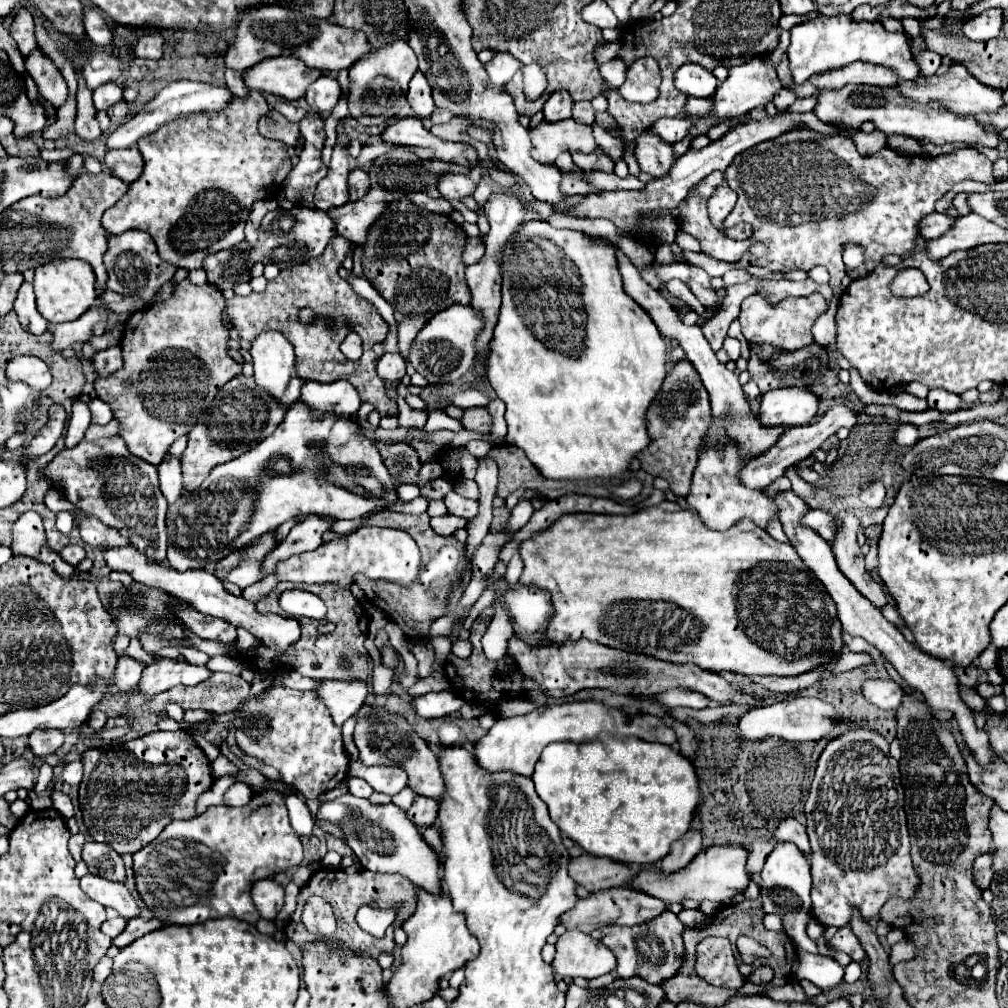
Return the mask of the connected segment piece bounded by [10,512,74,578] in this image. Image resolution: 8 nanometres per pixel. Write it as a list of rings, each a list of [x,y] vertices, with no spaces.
[[[24,512],[16,524],[14,524],[14,544],[10,548],[16,556],[26,556],[34,558],[42,564],[52,566],[52,570],[58,576],[72,578],[74,576],[74,566],[64,562],[56,552],[52,552],[46,544],[46,534],[42,520],[36,512]]]

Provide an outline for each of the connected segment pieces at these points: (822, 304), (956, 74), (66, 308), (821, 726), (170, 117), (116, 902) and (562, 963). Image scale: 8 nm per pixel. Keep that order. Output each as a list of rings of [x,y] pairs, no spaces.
[[[752,294],[742,302],[742,312],[738,316],[742,324],[742,334],[752,344],[772,344],[782,350],[796,350],[804,344],[814,342],[810,328],[816,322],[820,314],[824,314],[828,308],[822,294],[810,294],[804,298],[784,298],[776,306],[772,306],[764,296]]]
[[[952,64],[950,70],[942,76],[928,76],[928,78],[916,78],[916,80],[908,80],[908,82],[900,82],[898,84],[900,92],[908,98],[914,98],[918,102],[928,102],[928,100],[938,100],[942,102],[942,106],[946,106],[948,110],[956,112],[956,114],[982,114],[982,112],[1000,112],[1004,108],[1004,100],[1002,100],[1002,90],[992,88],[982,84],[980,80],[974,80],[974,76],[962,66],[962,64]]]
[[[74,258],[72,260],[52,260],[36,268],[34,292],[36,292],[38,312],[50,324],[76,320],[82,312],[86,312],[86,308],[90,308],[96,302],[94,270],[84,260],[74,260]]]
[[[790,698],[784,702],[774,702],[770,706],[762,706],[762,708],[752,708],[746,714],[742,714],[742,718],[738,720],[738,730],[744,738],[752,740],[752,742],[760,742],[766,736],[778,736],[784,738],[788,742],[806,742],[806,740],[820,740],[824,736],[828,736],[830,726],[832,726],[832,718],[836,718],[836,710],[818,700],[818,698]]]
[[[180,80],[164,86],[156,98],[152,98],[136,116],[132,116],[126,124],[116,128],[114,132],[108,134],[106,138],[106,150],[124,150],[124,148],[134,148],[134,144],[144,138],[154,134],[160,126],[178,120],[184,114],[190,112],[222,112],[228,108],[228,104],[236,98],[236,94],[224,86],[224,84],[206,84],[206,82],[192,82],[192,80]]]
[[[86,874],[84,878],[80,878],[80,886],[92,900],[100,902],[106,908],[114,908],[120,916],[128,920],[138,916],[138,904],[122,882],[112,882],[102,876]]]
[[[566,930],[556,942],[556,956],[552,962],[552,970],[558,978],[598,978],[616,968],[614,954],[598,944],[592,936]]]

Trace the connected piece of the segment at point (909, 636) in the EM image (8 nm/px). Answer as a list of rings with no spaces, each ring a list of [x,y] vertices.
[[[886,604],[882,608],[881,612],[887,620],[894,623],[897,626],[897,628],[900,630],[900,632],[902,632],[906,640],[908,640],[910,643],[916,646],[916,642],[914,640],[914,636],[912,632],[910,632],[910,629],[908,627],[906,627],[905,622],[900,617],[894,606],[891,606],[890,604]]]

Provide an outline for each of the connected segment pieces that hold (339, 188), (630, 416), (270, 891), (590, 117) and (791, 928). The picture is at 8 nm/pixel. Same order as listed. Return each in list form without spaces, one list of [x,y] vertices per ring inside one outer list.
[[[338,120],[336,126],[336,146],[332,152],[332,164],[328,168],[326,178],[322,178],[314,192],[314,206],[320,210],[332,210],[348,202],[348,174],[350,174],[350,158],[348,158],[348,136],[344,132],[344,120]]]
[[[530,220],[524,222],[518,234],[512,238],[508,248],[504,248],[502,256],[502,308],[498,316],[498,324],[494,328],[494,338],[490,342],[490,356],[488,356],[488,380],[496,390],[498,398],[506,404],[506,424],[508,434],[506,442],[518,446],[526,452],[528,460],[540,472],[542,478],[548,480],[620,480],[624,472],[628,472],[630,462],[650,446],[650,436],[646,430],[646,412],[652,406],[656,394],[660,392],[666,370],[666,356],[668,346],[660,336],[652,318],[622,290],[622,280],[616,270],[614,248],[604,244],[594,244],[590,238],[576,230],[558,230],[552,228],[548,222]]]
[[[272,878],[258,880],[254,884],[254,888],[252,888],[252,900],[254,900],[260,916],[266,918],[266,920],[274,920],[276,918],[276,914],[284,906],[284,896],[286,896],[284,888]]]
[[[588,100],[574,102],[572,118],[578,120],[580,124],[592,124],[592,122],[594,122],[594,108],[592,108],[592,104],[590,104]]]
[[[778,842],[776,848],[770,852],[766,858],[766,864],[762,868],[762,908],[764,912],[772,912],[782,916],[786,924],[786,934],[792,938],[792,942],[810,954],[820,954],[816,942],[812,942],[806,936],[806,922],[812,918],[810,916],[810,888],[812,888],[812,878],[810,878],[810,864],[806,856],[798,850],[798,846],[790,842]]]

